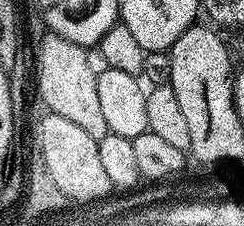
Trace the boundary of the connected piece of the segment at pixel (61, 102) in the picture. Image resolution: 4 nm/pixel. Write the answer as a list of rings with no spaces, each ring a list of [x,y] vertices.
[[[48,33],[40,41],[40,50],[36,53],[36,89],[44,100],[44,109],[54,115],[62,115],[62,119],[70,119],[70,123],[82,127],[86,135],[90,135],[95,141],[100,141],[108,134],[106,118],[102,116],[102,103],[98,100],[98,83],[96,75],[97,66],[92,66],[88,58],[89,50],[78,43],[70,43],[70,39],[62,39],[56,33]]]

